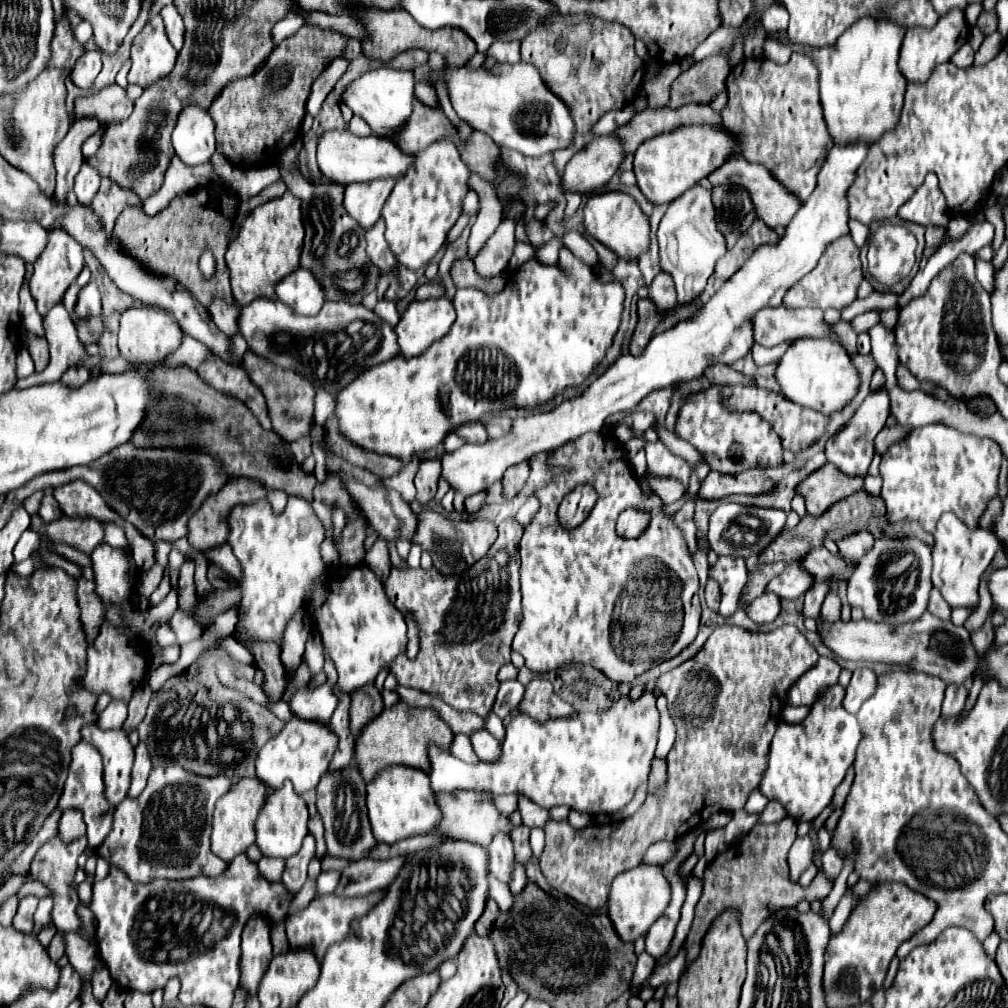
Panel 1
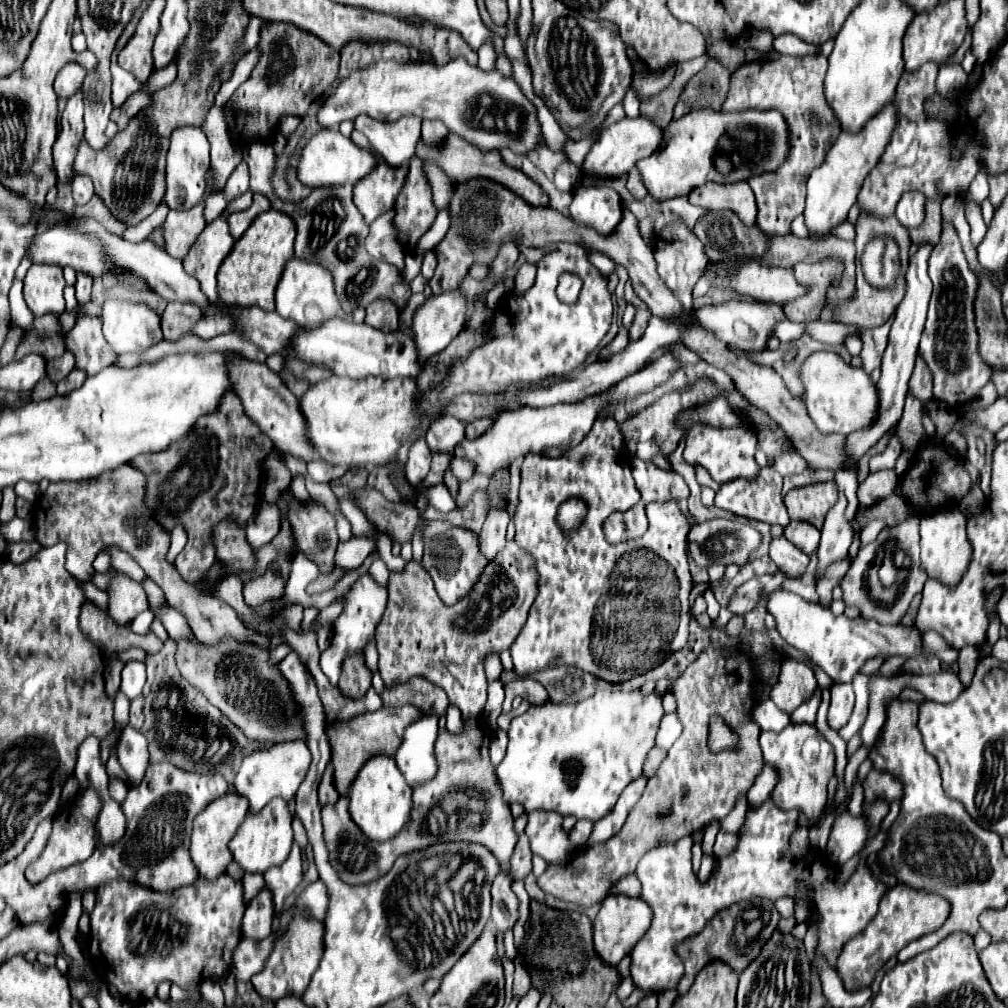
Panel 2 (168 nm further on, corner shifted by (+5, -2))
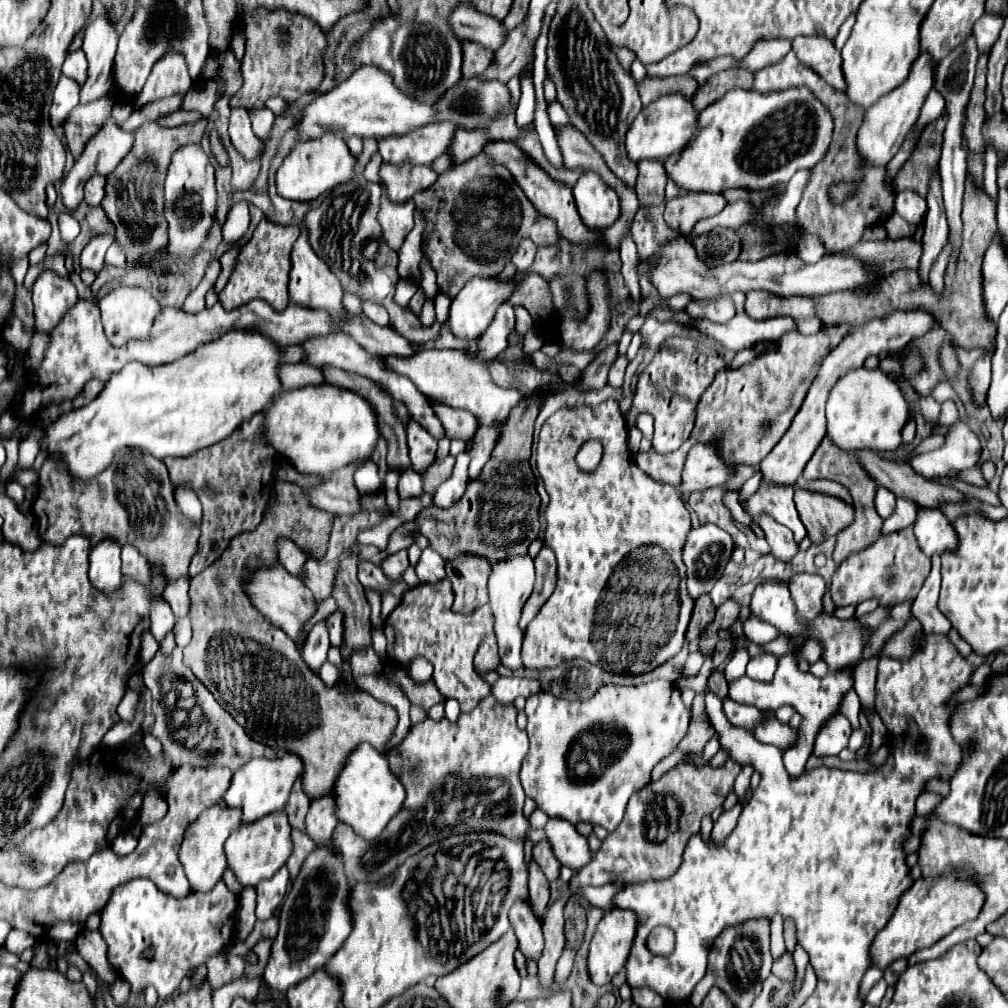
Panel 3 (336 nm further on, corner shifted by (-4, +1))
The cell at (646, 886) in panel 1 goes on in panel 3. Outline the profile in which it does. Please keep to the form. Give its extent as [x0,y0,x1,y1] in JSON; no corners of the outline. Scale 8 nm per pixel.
[586,911,636,985]

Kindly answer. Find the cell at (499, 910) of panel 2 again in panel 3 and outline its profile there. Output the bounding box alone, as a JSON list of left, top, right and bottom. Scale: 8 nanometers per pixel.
[510,903,544,961]

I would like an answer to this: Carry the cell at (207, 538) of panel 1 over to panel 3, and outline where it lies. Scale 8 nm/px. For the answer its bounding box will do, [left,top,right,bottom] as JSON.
[246,565,318,647]

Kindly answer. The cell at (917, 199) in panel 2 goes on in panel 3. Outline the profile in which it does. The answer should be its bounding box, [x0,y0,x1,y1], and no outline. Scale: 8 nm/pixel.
[894,191,926,225]

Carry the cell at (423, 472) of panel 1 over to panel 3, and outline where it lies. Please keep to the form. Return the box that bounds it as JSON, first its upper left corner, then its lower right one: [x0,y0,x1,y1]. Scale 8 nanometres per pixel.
[406,421,436,471]

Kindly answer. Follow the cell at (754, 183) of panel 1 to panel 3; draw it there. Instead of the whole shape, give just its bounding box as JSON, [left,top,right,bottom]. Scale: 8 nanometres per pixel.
[664,193,726,235]

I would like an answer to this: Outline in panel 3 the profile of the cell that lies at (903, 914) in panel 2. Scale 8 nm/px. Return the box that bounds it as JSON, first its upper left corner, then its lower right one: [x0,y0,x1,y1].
[870,877,986,969]

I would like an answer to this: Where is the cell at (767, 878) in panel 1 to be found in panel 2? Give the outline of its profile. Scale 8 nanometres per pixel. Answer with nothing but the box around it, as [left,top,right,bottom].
[677,898,781,994]

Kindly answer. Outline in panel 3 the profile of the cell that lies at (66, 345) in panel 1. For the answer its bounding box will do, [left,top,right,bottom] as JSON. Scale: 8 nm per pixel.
[8,257,28,285]

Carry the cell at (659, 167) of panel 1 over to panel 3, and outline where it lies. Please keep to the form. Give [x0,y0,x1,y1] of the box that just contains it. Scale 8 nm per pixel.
[666,87,832,193]

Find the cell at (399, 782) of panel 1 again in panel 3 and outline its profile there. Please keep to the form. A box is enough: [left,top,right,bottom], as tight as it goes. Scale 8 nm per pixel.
[332,743,404,839]

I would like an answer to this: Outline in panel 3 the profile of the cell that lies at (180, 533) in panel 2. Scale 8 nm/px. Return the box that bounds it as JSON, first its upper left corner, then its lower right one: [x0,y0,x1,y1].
[176,485,202,523]

